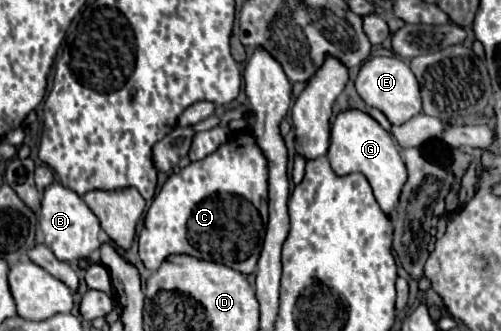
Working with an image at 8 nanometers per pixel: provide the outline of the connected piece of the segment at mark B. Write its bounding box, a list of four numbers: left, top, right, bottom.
[38,182,101,262]

